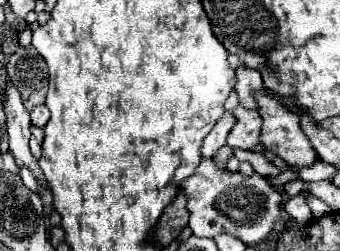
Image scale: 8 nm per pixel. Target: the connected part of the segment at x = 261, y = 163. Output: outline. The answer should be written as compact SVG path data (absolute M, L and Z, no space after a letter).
M234 149L234 155L238 160L249 162L249 164L255 168L255 172L259 172L261 176L273 177L281 173L278 168L273 168L273 166L267 162L267 158L265 158L261 152L243 152L243 150Z

